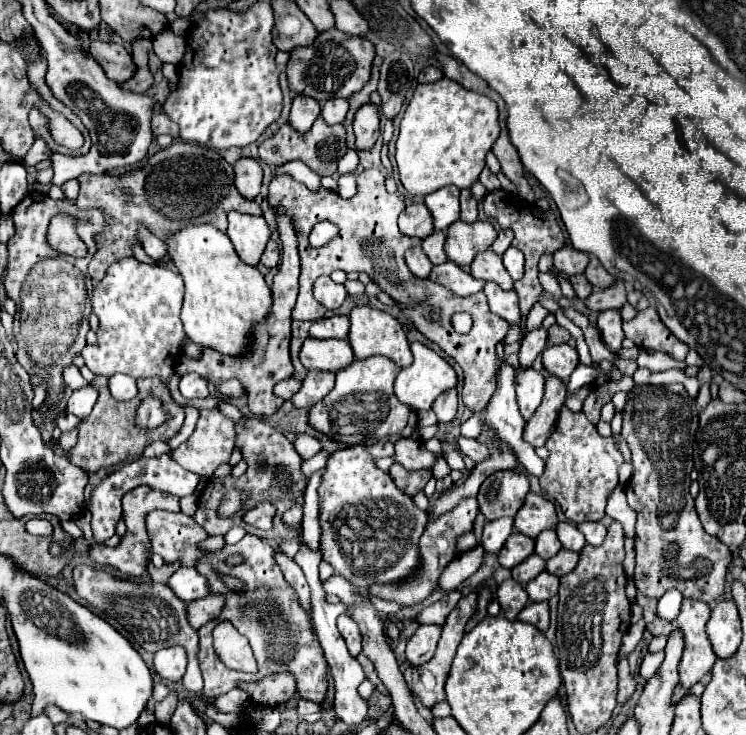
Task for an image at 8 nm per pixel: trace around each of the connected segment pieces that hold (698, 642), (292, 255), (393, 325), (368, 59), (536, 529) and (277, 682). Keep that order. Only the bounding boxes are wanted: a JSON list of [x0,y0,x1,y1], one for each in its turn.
[[648,599,716,687],[176,217,300,415],[348,305,412,367],[288,29,376,103],[514,493,558,539],[238,673,296,707]]

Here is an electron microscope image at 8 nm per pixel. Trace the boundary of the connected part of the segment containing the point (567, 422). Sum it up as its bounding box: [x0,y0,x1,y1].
[540,407,624,521]

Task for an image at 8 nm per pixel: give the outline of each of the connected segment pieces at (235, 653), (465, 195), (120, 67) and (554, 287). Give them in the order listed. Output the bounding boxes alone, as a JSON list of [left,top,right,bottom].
[[214,621,256,673],[460,189,478,223],[90,41,136,83],[540,273,562,299]]

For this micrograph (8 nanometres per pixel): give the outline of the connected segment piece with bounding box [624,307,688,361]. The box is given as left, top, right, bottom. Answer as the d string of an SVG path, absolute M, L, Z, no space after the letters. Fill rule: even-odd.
M648 307L646 311L638 311L638 315L632 321L624 323L624 333L628 339L632 339L638 347L650 349L650 351L664 351L674 359L686 359L688 345L678 341L660 321L658 311L654 307Z

